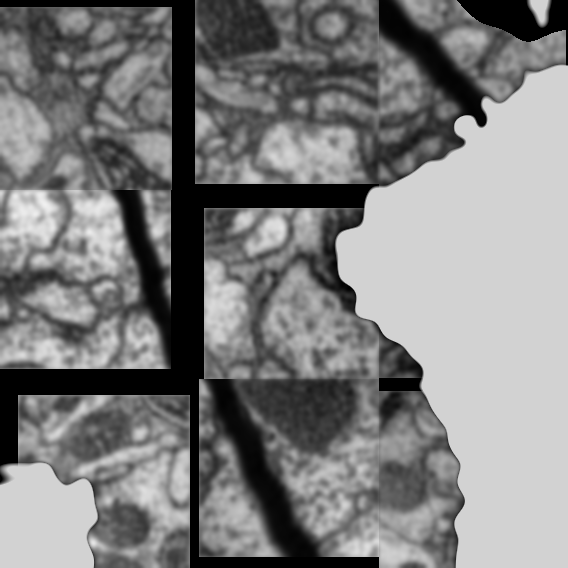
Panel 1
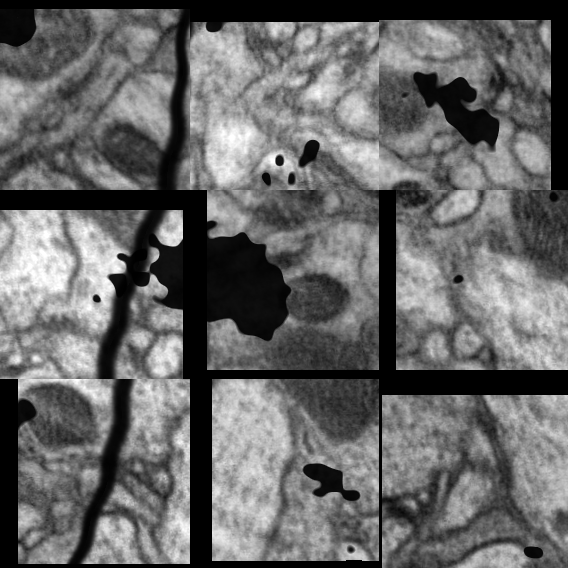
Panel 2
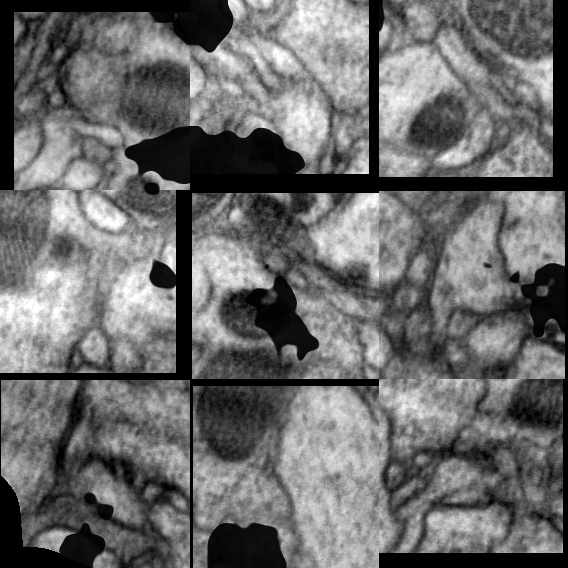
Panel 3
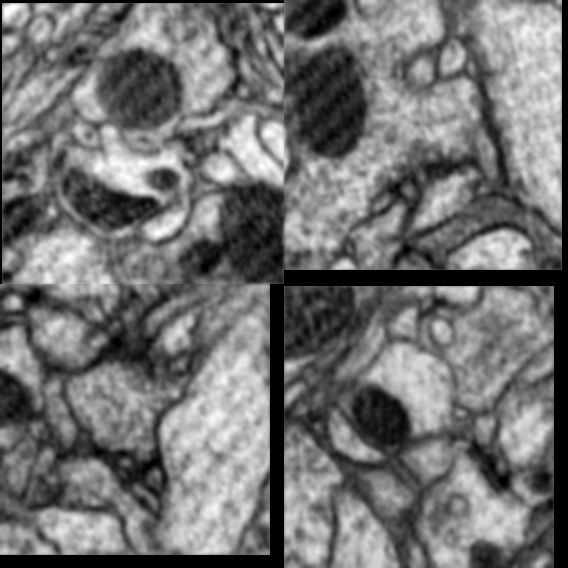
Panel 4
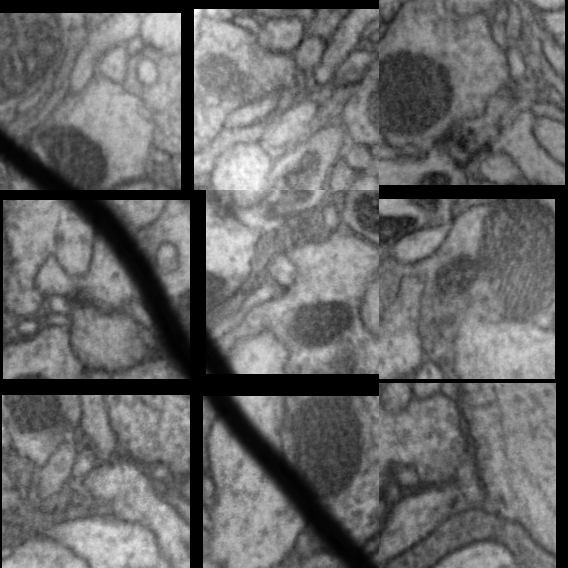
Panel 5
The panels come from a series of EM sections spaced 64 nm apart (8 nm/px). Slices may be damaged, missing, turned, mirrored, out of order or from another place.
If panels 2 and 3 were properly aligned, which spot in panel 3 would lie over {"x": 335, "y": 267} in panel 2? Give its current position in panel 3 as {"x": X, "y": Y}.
{"x": 234, "y": 282}

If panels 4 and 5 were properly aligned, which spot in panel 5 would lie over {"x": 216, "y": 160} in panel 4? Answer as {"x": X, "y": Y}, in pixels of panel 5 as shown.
{"x": 489, "y": 158}

